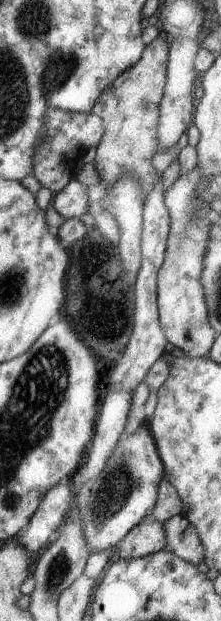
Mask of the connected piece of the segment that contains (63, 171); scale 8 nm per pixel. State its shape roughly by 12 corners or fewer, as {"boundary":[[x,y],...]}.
{"boundary":[[51,109],[32,174],[50,202],[104,133],[93,113]]}

